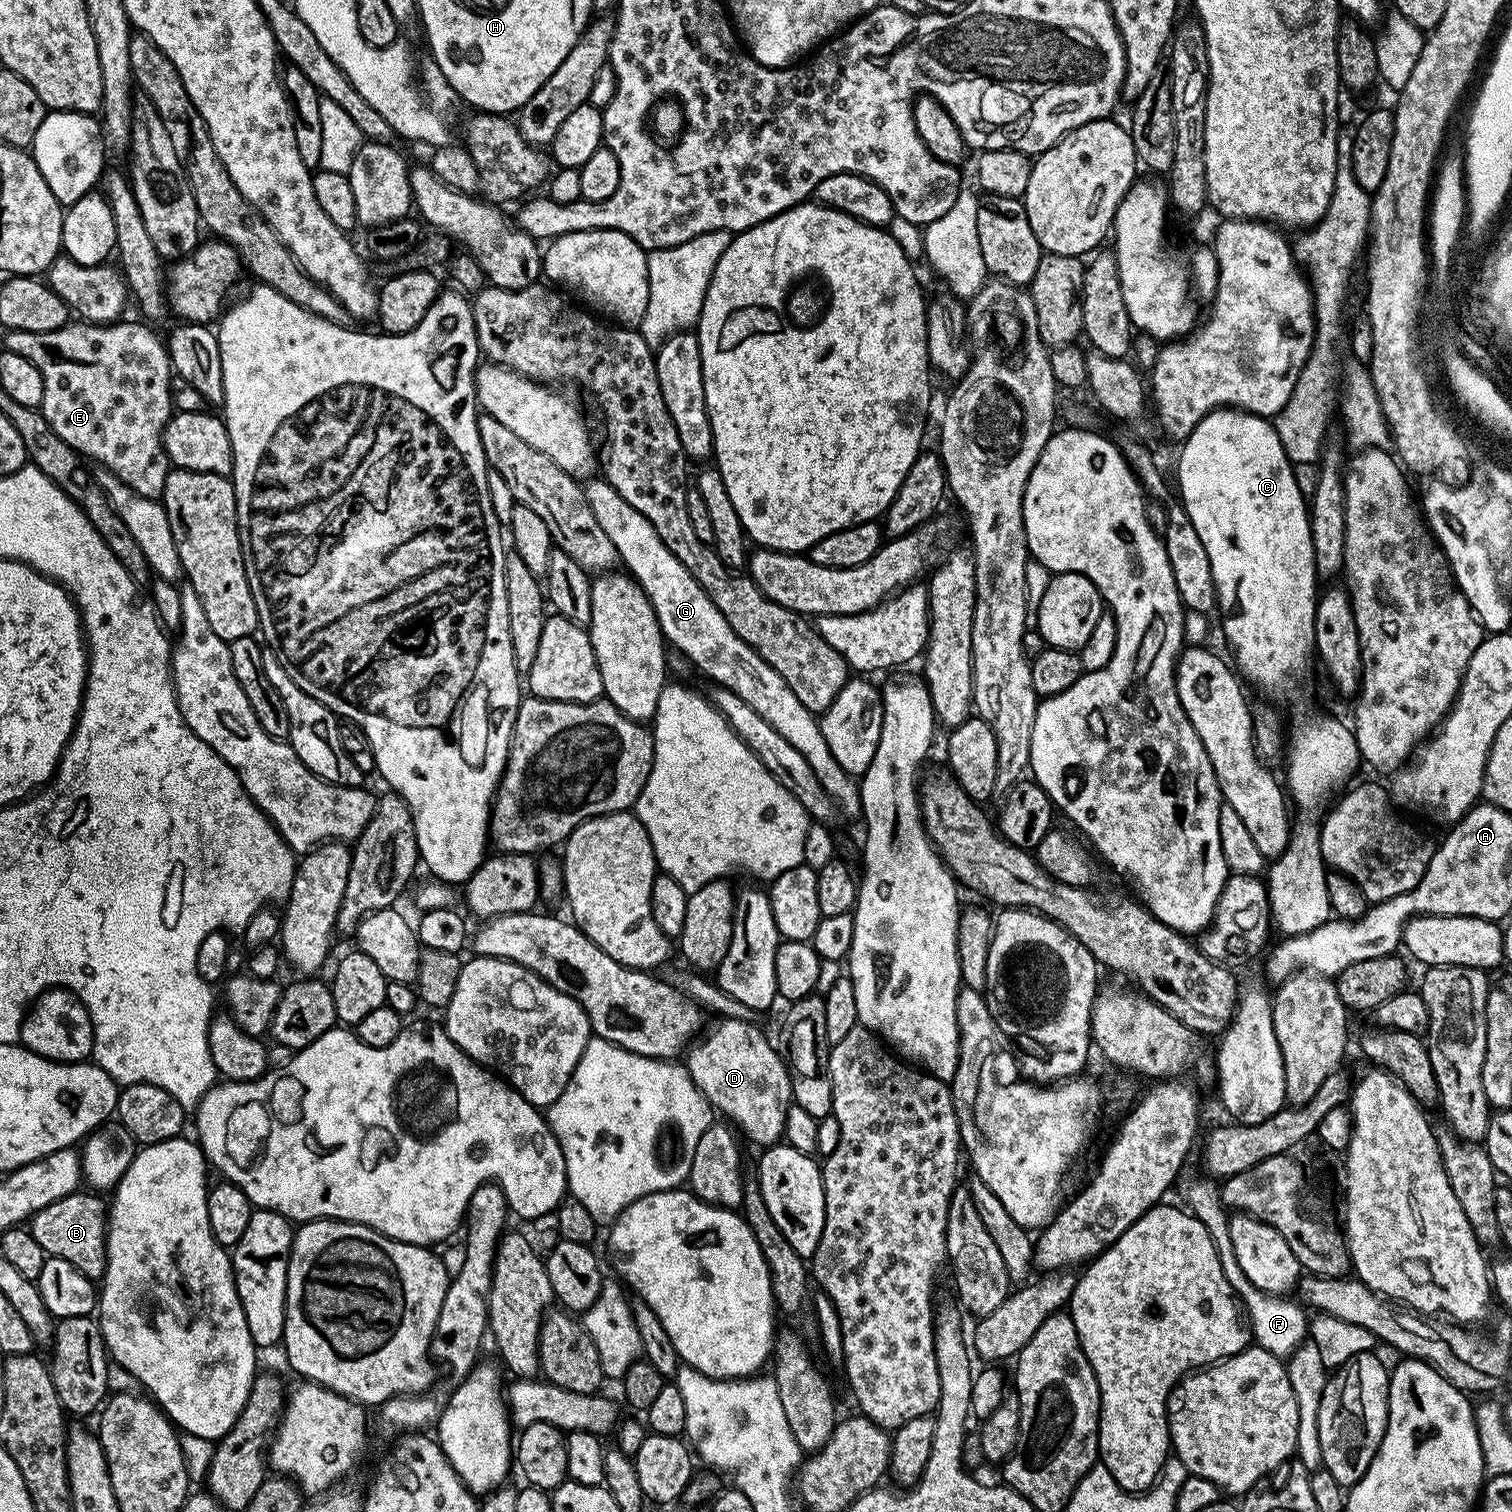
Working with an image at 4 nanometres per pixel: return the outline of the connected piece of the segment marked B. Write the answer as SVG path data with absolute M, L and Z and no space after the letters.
M77 1190L66 1198L38 1210L32 1215L30 1230L38 1241L38 1246L48 1256L66 1258L66 1262L78 1266L86 1278L93 1282L103 1281L104 1271L108 1265L108 1213L109 1205L99 1200L92 1190Z

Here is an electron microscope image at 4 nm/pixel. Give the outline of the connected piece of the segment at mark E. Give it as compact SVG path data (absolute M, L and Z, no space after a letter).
M128 319L114 324L69 322L58 330L45 332L8 330L3 333L3 347L14 354L22 354L22 358L30 358L30 362L38 366L44 383L44 400L39 409L46 422L54 426L54 434L58 434L62 442L69 444L93 465L114 473L130 490L159 501L170 471L164 450L164 431L174 415L171 390L174 373L165 341L161 337L159 340L147 323L135 324Z

